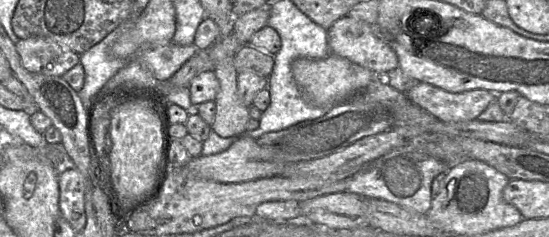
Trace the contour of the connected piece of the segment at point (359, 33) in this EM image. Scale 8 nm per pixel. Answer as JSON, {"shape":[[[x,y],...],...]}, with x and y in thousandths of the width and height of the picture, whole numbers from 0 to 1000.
{"shape":[[[638,68],[614,84],[597,127],[597,190],[605,228],[634,249],[678,300],[685,321],[701,325],[727,283],[723,228],[698,160],[690,118]]]}

